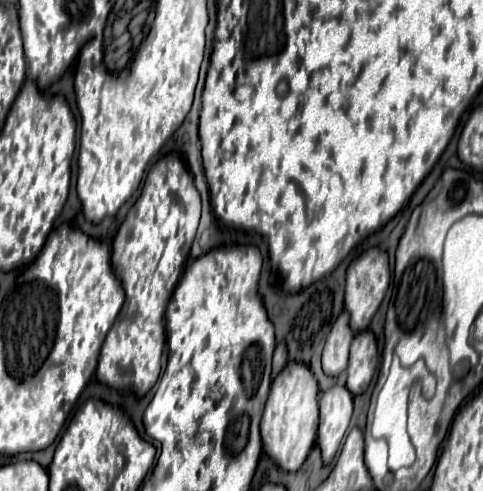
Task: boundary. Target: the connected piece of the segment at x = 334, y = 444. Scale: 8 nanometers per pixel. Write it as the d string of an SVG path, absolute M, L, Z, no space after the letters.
M334 385L320 397L318 447L326 465L332 463L332 459L342 447L352 417L352 399L354 395L344 385Z

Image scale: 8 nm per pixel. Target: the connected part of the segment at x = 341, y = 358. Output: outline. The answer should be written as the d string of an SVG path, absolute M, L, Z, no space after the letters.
M342 311L342 315L336 319L336 323L326 339L326 345L324 345L322 367L324 367L326 375L338 377L342 371L346 371L352 339L354 339L354 331L350 331L350 327L346 323L346 311Z

